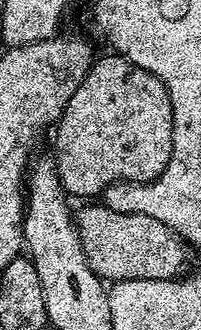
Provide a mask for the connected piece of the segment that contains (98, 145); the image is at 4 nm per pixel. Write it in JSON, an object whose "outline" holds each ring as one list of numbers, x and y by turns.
{"outline":[[119,55,93,60,88,74,82,79,78,91,70,95,56,132,56,174,69,198,96,199,106,187,115,181,143,183,158,179,170,163,170,135,174,131,174,119,170,111,170,95,163,83,150,71,130,63]]}

